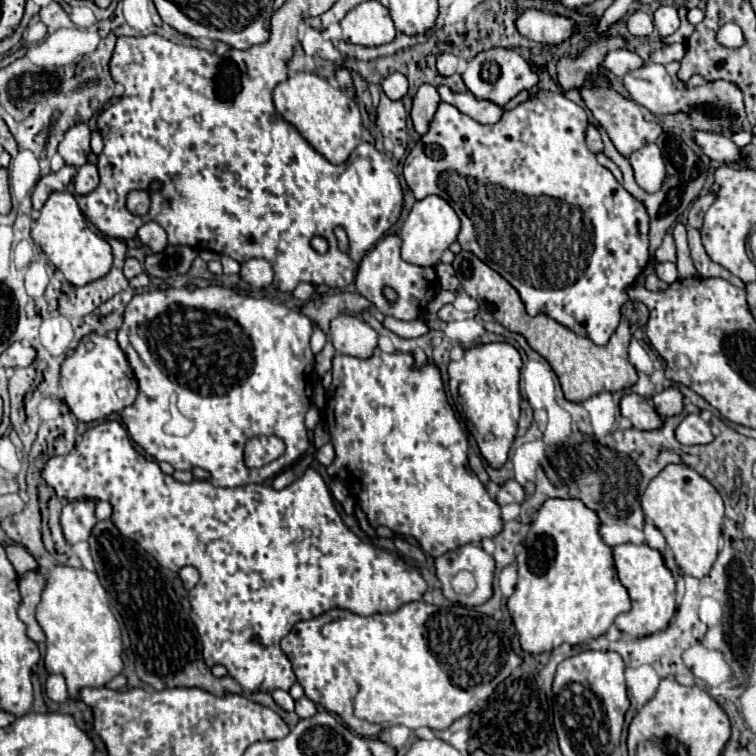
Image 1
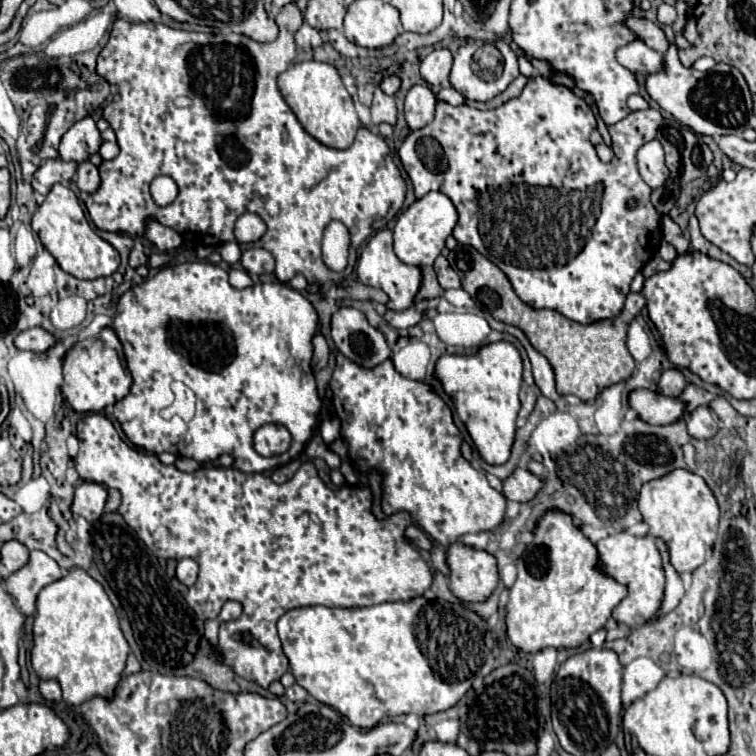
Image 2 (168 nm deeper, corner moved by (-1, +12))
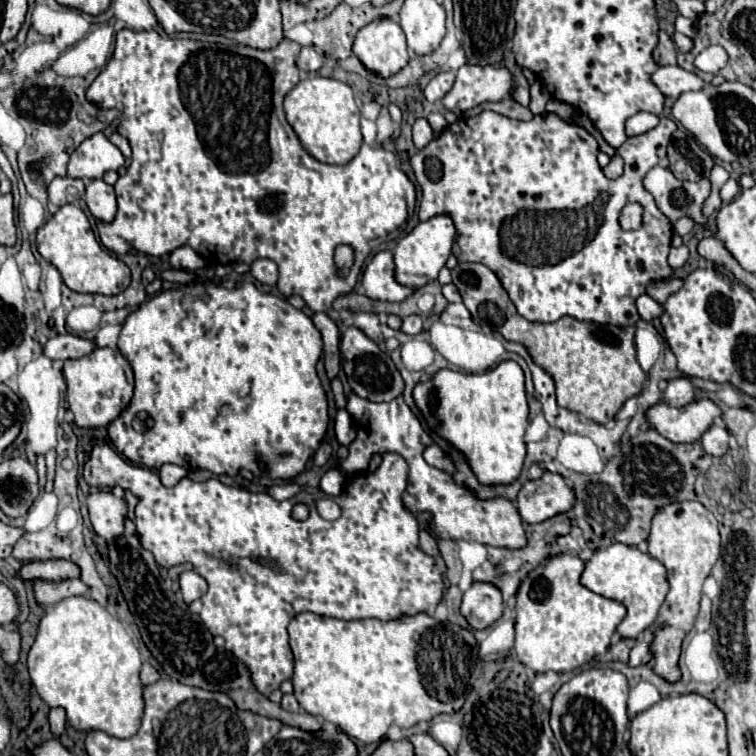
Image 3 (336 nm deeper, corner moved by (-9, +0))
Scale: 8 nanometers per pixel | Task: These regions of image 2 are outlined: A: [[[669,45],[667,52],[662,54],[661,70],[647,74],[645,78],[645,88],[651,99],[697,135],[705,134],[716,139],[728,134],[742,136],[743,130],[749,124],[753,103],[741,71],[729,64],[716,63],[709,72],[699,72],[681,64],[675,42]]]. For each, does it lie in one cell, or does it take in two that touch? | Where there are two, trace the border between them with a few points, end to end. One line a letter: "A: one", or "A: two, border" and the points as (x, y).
A: one

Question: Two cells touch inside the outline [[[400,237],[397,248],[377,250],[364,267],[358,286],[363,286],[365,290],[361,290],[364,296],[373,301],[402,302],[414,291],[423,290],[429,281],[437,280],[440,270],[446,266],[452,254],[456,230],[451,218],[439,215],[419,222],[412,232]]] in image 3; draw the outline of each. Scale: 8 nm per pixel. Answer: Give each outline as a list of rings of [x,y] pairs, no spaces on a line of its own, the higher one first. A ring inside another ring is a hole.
[[[439,215],[426,222],[419,222],[412,232],[400,237],[397,248],[391,248],[395,264],[395,281],[401,286],[412,288],[413,291],[421,291],[429,281],[437,280],[440,270],[446,266],[456,240],[455,226],[451,218]]]
[[[391,249],[376,251],[375,255],[367,260],[366,266],[359,280],[359,288],[364,296],[373,301],[402,302],[413,294],[412,288],[401,286],[394,278],[395,264]]]

